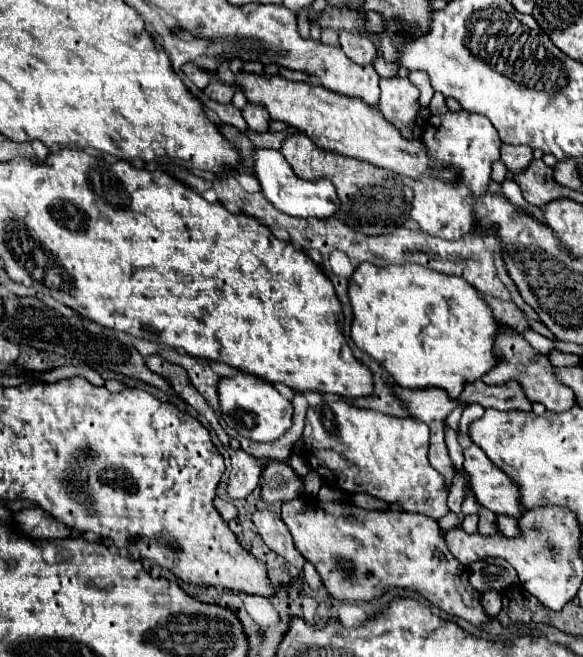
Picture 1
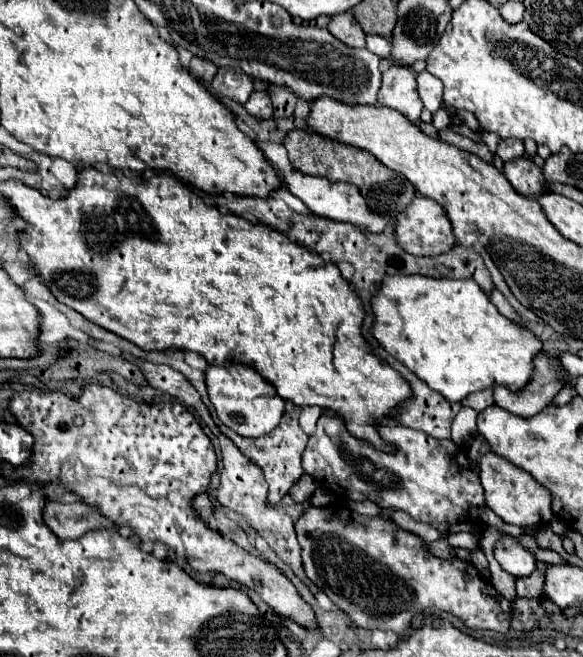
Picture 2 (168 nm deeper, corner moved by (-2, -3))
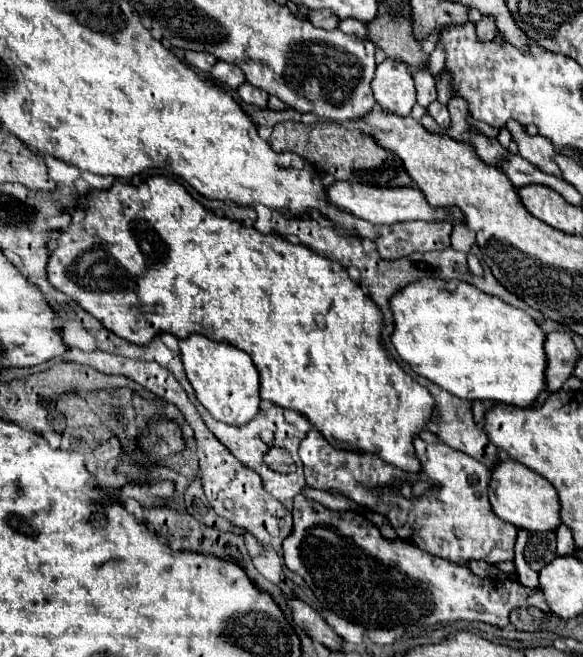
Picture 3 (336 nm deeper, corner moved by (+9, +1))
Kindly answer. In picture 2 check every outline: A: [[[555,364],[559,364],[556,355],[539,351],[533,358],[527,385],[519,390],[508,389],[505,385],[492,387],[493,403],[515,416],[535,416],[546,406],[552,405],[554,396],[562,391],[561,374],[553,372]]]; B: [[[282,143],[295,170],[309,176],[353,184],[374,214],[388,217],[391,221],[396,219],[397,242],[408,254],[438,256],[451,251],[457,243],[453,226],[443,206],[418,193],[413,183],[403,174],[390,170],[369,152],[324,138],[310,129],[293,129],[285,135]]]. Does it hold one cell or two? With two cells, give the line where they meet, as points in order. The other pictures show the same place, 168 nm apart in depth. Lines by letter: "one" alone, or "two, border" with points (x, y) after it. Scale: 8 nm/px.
A: one
B: two, border (417, 192), (397, 215), (396, 219)

